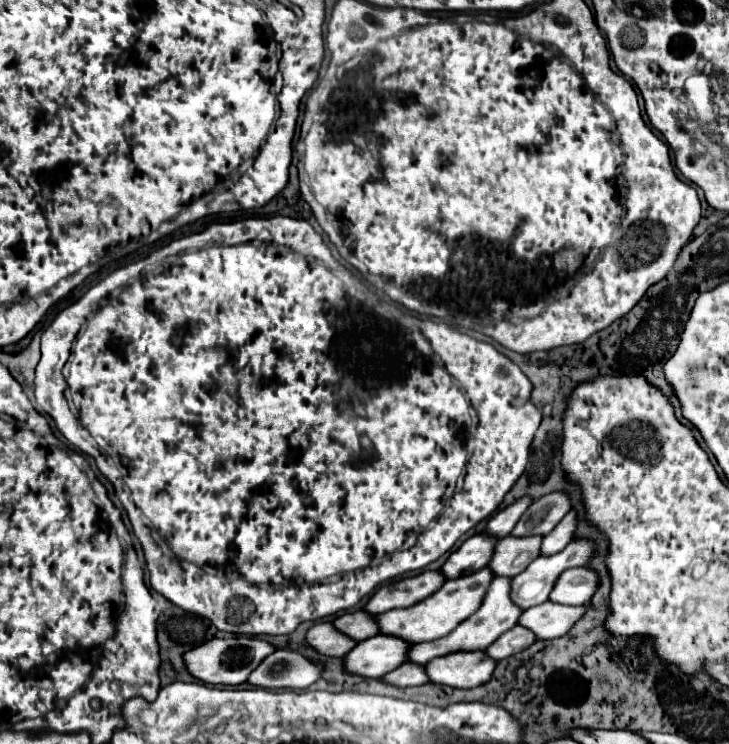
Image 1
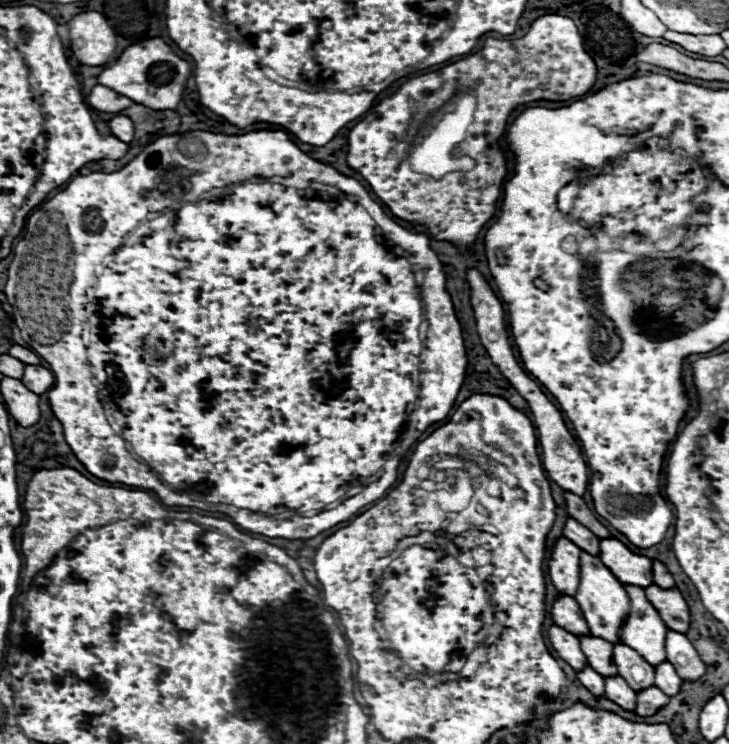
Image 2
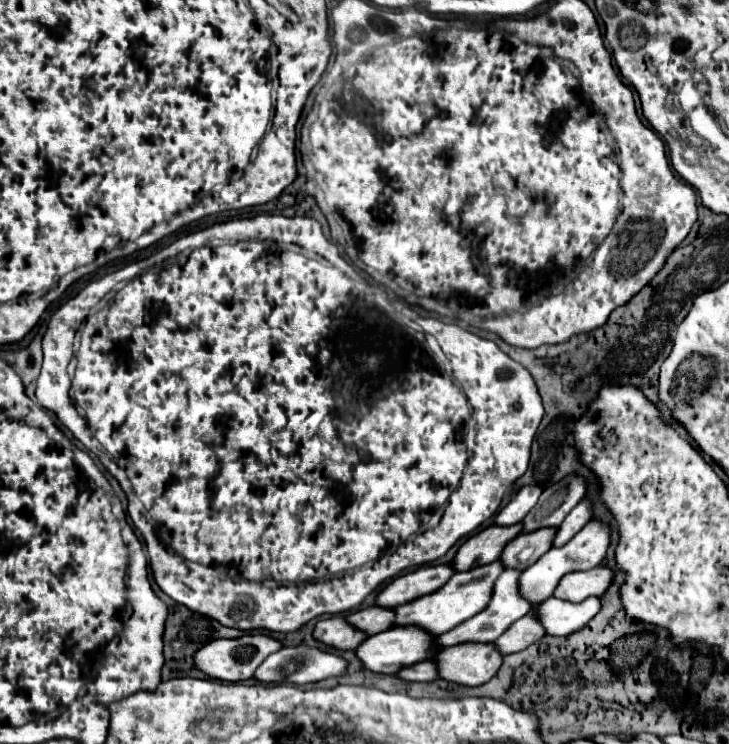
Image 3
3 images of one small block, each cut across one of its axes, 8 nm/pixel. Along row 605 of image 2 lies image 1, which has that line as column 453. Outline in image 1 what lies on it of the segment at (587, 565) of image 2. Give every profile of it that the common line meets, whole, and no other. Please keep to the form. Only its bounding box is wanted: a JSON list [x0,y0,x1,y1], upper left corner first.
[376,568,494,644]

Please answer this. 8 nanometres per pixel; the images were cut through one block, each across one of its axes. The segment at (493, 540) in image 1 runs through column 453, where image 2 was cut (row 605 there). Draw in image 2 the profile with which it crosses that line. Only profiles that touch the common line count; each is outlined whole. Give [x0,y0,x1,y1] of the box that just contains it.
[550,596,590,636]

